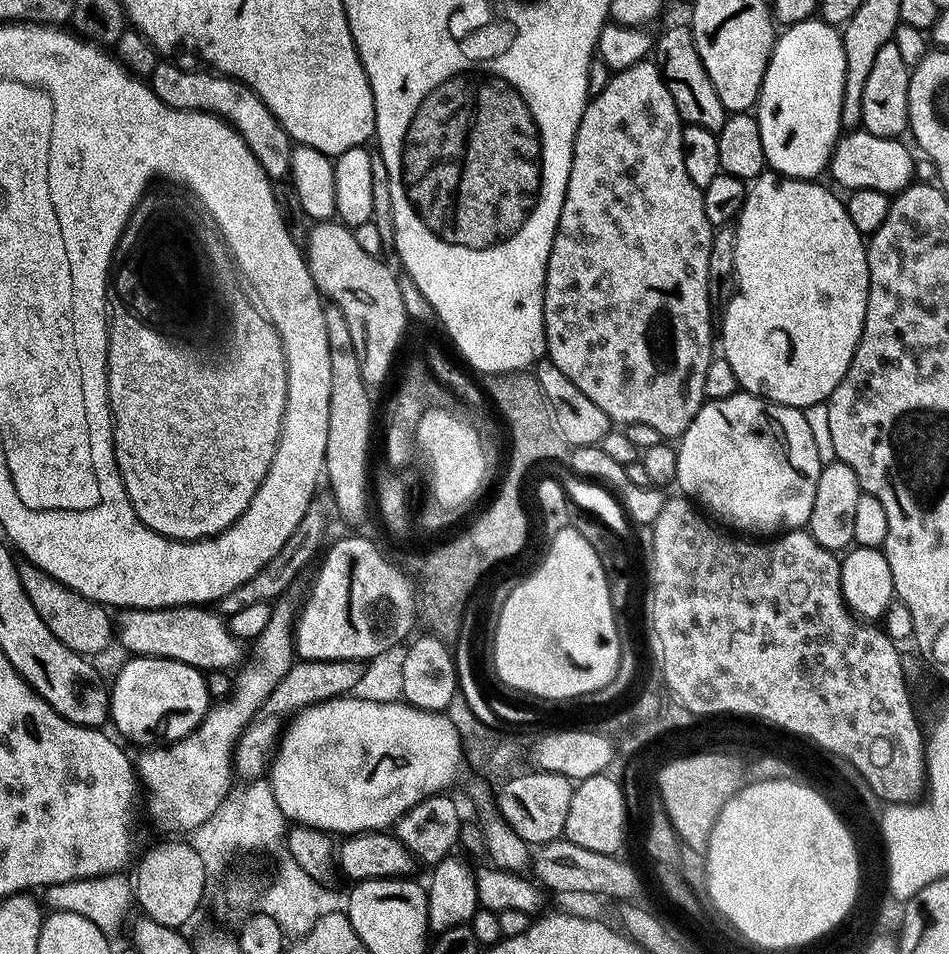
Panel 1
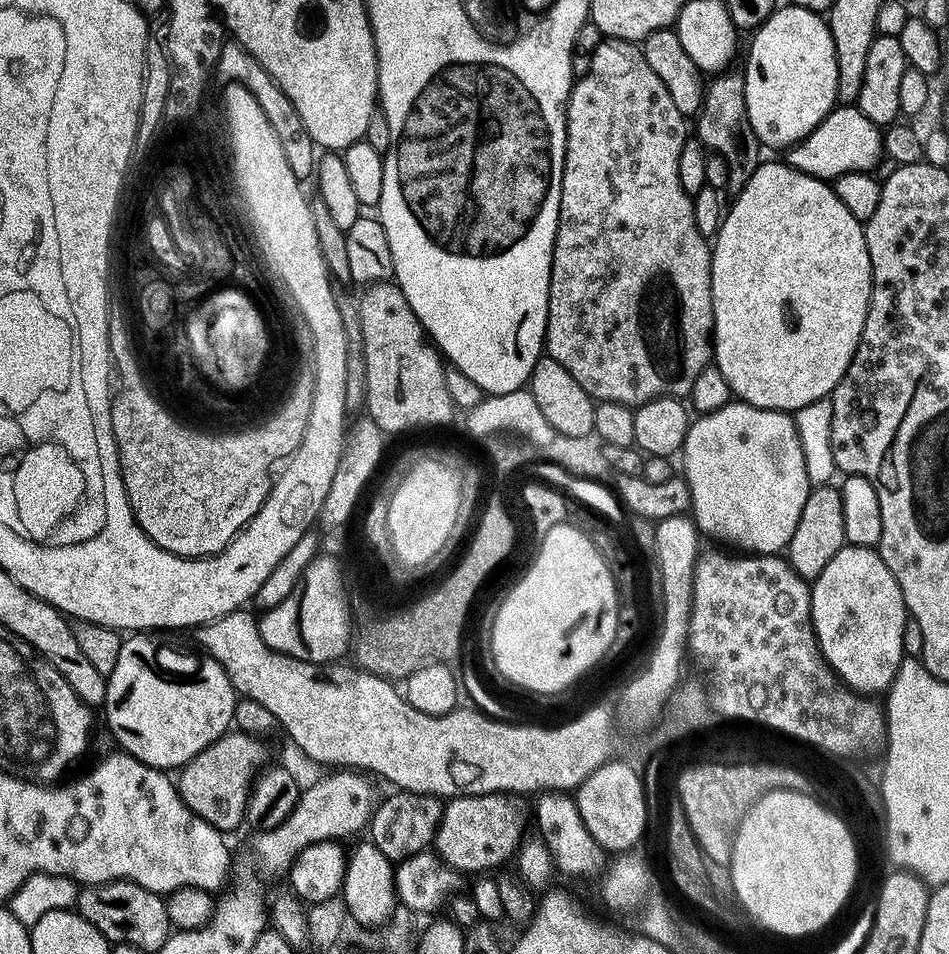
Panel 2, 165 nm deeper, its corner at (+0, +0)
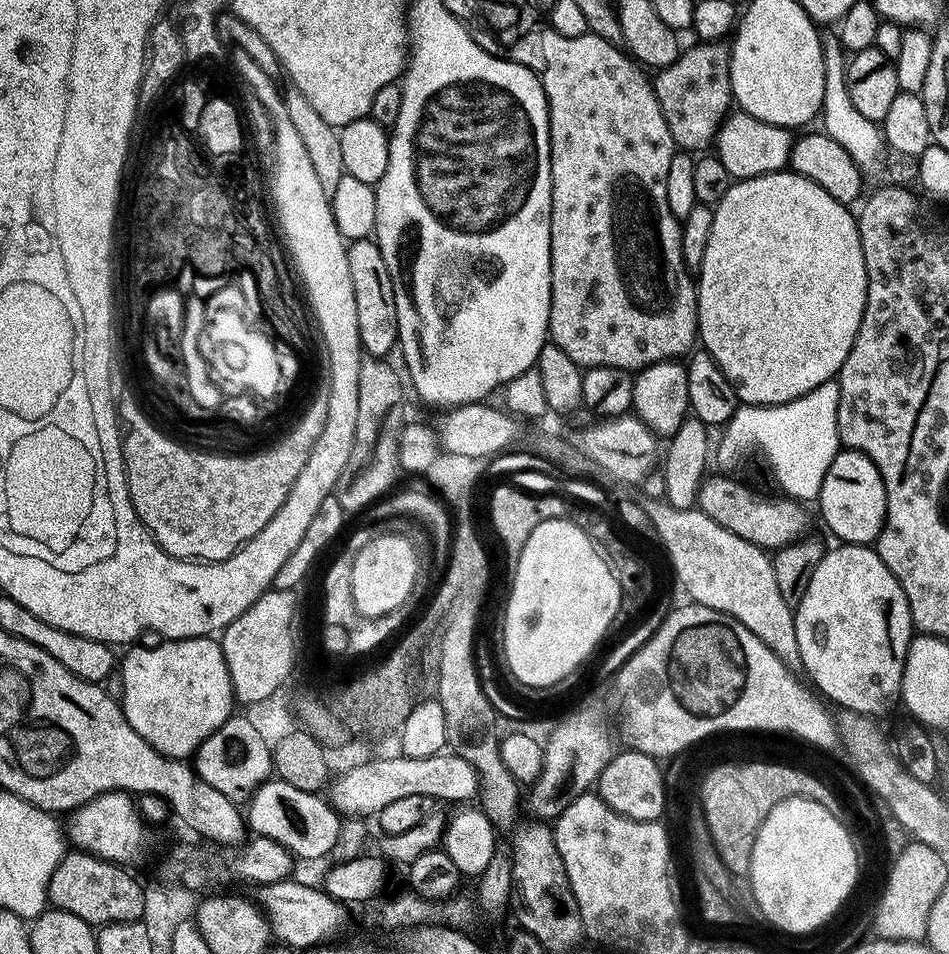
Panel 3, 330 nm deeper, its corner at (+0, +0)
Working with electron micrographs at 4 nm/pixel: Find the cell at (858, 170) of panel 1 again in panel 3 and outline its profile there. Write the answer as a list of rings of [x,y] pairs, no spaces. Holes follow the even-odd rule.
[[[736,110],[724,121],[714,141],[715,155],[731,174],[733,181],[749,180],[762,174],[782,172],[789,167],[792,158],[793,133],[781,124],[759,120],[743,110]]]

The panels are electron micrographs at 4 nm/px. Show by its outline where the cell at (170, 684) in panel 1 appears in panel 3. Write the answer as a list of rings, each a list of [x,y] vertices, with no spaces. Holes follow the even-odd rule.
[[[195,636],[194,638],[186,638],[185,640],[165,639],[163,642],[156,642],[153,648],[136,648],[140,646],[132,646],[127,649],[128,652],[122,656],[122,663],[119,665],[118,673],[120,679],[125,686],[122,707],[126,718],[130,722],[130,726],[138,734],[142,734],[142,738],[146,738],[146,742],[150,742],[150,746],[154,746],[154,750],[158,750],[163,756],[175,756],[177,758],[188,758],[195,753],[198,745],[206,738],[210,738],[210,734],[214,734],[214,730],[218,730],[218,726],[222,726],[222,722],[226,722],[228,717],[233,715],[234,693],[232,691],[232,679],[230,678],[230,670],[226,666],[226,658],[224,651],[220,645],[219,639],[212,636]]]

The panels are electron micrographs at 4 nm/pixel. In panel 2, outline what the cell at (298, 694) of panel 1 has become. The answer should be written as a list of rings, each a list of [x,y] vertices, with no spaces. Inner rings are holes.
[[[239,730],[224,733],[179,769],[176,785],[184,805],[221,832],[231,833],[247,817],[248,794],[267,756],[268,750],[259,737]]]

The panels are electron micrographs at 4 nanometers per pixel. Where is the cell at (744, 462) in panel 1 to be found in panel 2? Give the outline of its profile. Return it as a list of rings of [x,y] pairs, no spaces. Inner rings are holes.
[[[729,402],[718,410],[697,415],[689,423],[682,449],[683,456],[684,469],[682,469],[682,475],[688,481],[690,498],[692,499],[690,516],[697,529],[705,537],[708,535],[713,536],[716,540],[725,540],[726,543],[733,544],[736,547],[733,549],[743,550],[748,554],[780,554],[787,549],[790,538],[794,534],[794,526],[798,526],[798,518],[802,518],[802,506],[806,506],[806,498],[810,491],[808,475],[806,474],[806,460],[802,454],[802,444],[798,438],[795,419],[789,413],[776,412],[772,408],[756,408],[753,404],[743,402]]]

